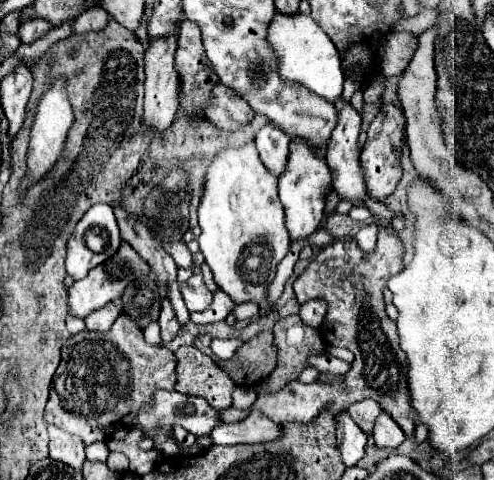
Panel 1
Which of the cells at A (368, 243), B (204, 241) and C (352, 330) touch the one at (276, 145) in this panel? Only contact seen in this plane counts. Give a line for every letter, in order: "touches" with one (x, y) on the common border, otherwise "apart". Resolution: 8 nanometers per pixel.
A: apart
B: touches (262, 161)
C: apart

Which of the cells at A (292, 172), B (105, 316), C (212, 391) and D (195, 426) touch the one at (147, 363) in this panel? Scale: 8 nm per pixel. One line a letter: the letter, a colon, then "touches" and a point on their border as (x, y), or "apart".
A: apart
B: touches (107, 330)
C: touches (175, 370)
D: touches (150, 401)

